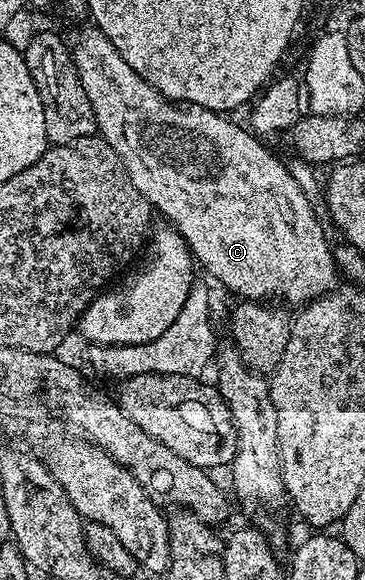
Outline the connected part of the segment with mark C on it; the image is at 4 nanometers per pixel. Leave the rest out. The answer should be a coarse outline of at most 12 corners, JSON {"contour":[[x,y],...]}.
{"contour":[[95,24],[99,136],[193,258],[263,302],[330,242],[231,116],[171,101]]}

